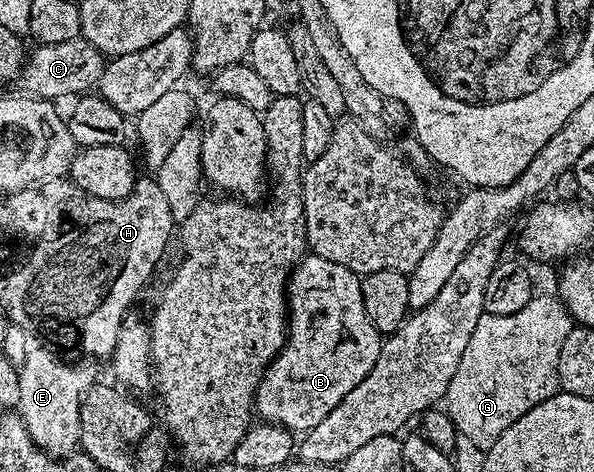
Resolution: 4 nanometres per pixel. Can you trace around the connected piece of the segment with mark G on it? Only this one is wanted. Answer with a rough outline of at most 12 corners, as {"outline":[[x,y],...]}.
{"outline":[[554,293],[484,313],[444,410],[484,453],[557,395]]}

